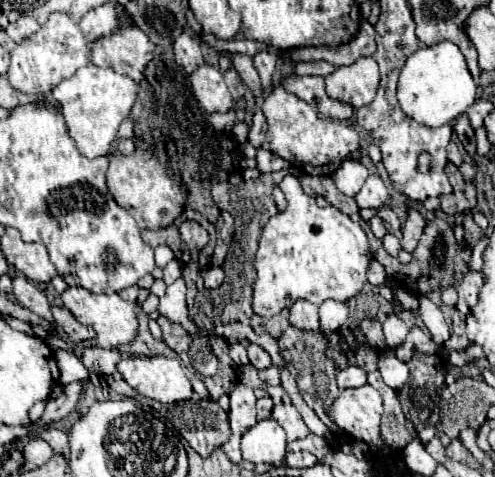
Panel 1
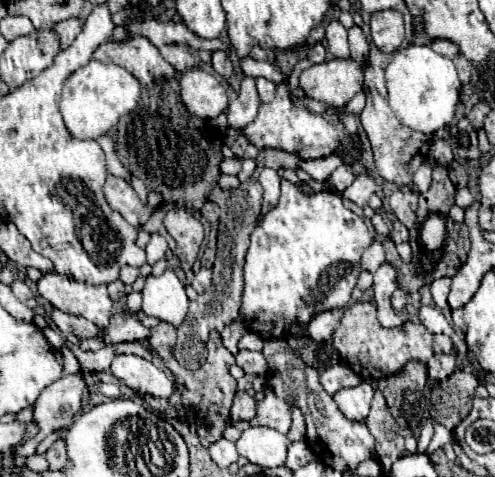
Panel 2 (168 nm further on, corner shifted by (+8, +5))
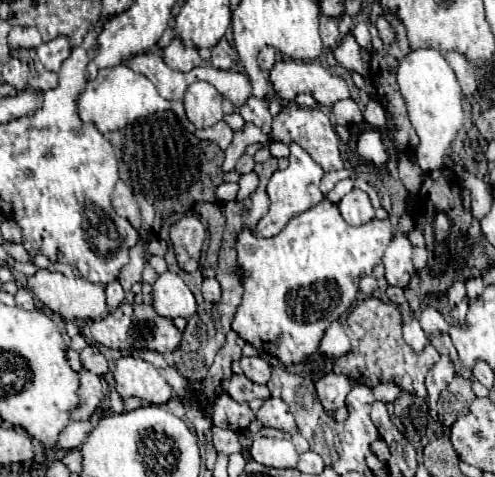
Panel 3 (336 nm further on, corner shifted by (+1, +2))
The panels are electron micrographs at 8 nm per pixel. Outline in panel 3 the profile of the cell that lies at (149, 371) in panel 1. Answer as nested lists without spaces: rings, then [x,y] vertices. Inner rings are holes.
[[[125,355],[117,361],[113,371],[117,391],[123,399],[139,397],[153,405],[163,405],[173,397],[171,385],[157,373],[157,369],[137,357]]]

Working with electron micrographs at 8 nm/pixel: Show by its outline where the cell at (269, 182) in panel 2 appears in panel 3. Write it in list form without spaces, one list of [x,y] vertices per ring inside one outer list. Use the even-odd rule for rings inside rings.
[[[293,143],[289,149],[291,149],[289,167],[285,171],[275,171],[269,179],[267,193],[271,197],[271,207],[269,207],[269,213],[255,225],[255,229],[253,229],[255,237],[273,237],[273,235],[277,235],[291,217],[295,217],[301,211],[307,211],[309,207],[317,205],[323,199],[323,193],[319,189],[319,181],[323,179],[325,171],[299,145]]]

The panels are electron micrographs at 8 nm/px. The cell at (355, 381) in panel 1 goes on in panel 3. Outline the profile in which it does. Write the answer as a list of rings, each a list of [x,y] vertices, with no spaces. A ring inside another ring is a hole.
[[[327,373],[325,377],[321,377],[317,381],[317,395],[319,395],[325,411],[335,411],[335,409],[343,407],[353,385],[355,383],[345,375]]]

